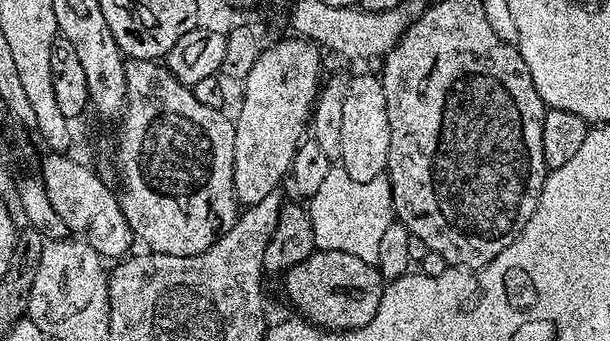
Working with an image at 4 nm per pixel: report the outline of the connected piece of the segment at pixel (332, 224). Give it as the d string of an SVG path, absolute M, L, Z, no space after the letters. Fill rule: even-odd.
M340 164L330 168L321 187L316 186L308 200L308 215L313 226L317 249L349 252L366 263L372 265L379 263L386 238L376 238L376 230L368 230L368 226L364 226L364 218L372 218L372 214L364 210L364 202L368 202L368 194L376 194L372 186L377 186L380 181L380 178L376 178L366 183L354 182L348 178ZM360 226L364 226L364 230L360 230Z

